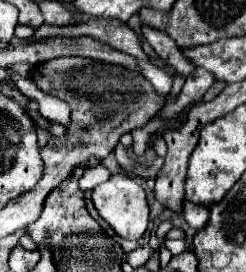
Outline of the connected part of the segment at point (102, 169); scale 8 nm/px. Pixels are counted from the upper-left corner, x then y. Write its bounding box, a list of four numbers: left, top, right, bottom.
[79,164,110,191]

